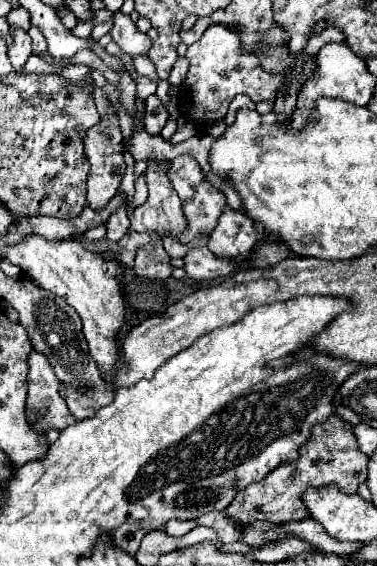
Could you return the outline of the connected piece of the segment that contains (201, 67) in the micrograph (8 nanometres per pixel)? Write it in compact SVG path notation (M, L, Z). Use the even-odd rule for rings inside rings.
M221 23L211 25L203 33L201 41L193 43L187 49L189 71L187 71L187 77L185 77L179 93L187 107L189 117L193 121L197 121L197 117L201 117L201 121L211 125L213 121L223 119L231 99L237 93L247 93L247 95L251 95L253 101L275 101L277 99L285 77L277 75L277 73L259 71L261 63L259 63L257 53L253 53L253 51L255 51L255 47L243 47L235 27L221 25Z

